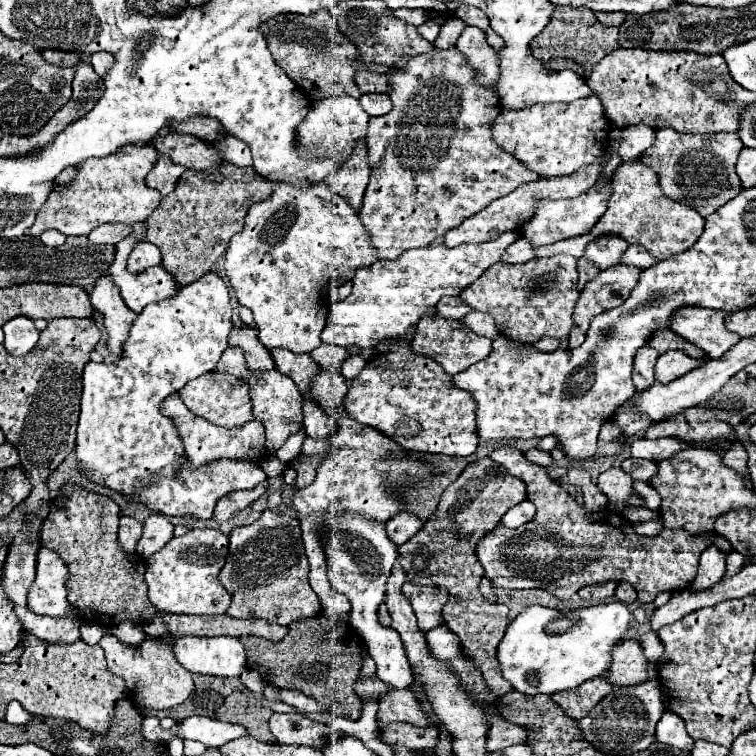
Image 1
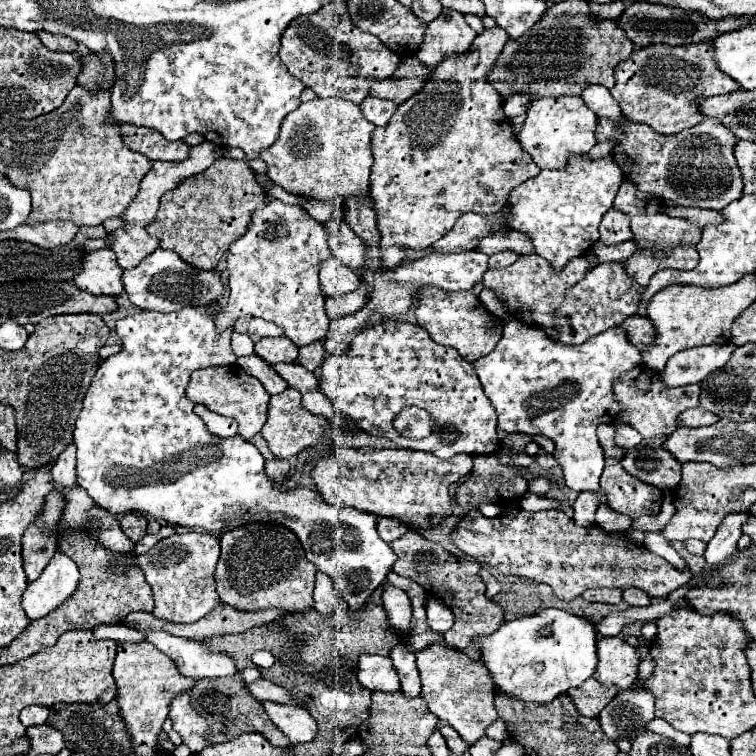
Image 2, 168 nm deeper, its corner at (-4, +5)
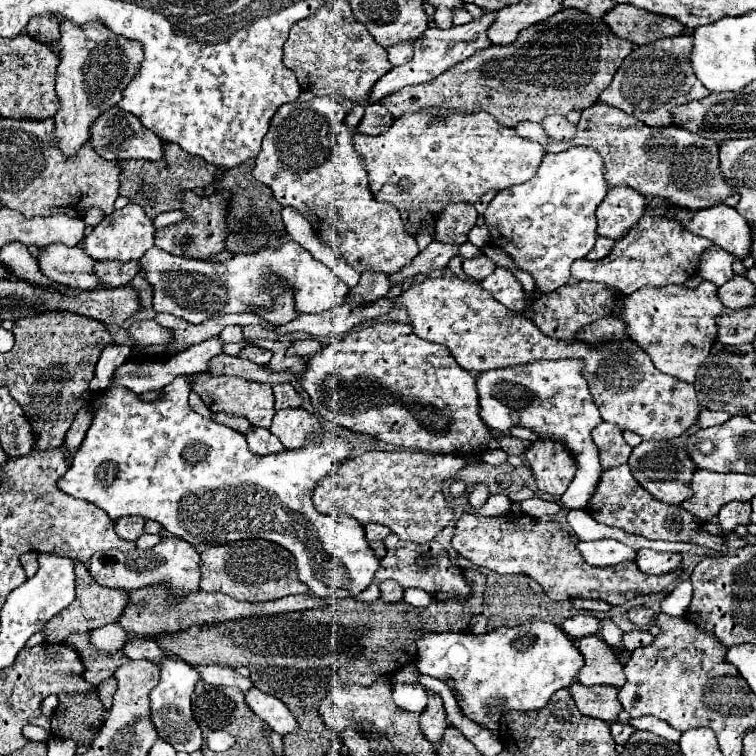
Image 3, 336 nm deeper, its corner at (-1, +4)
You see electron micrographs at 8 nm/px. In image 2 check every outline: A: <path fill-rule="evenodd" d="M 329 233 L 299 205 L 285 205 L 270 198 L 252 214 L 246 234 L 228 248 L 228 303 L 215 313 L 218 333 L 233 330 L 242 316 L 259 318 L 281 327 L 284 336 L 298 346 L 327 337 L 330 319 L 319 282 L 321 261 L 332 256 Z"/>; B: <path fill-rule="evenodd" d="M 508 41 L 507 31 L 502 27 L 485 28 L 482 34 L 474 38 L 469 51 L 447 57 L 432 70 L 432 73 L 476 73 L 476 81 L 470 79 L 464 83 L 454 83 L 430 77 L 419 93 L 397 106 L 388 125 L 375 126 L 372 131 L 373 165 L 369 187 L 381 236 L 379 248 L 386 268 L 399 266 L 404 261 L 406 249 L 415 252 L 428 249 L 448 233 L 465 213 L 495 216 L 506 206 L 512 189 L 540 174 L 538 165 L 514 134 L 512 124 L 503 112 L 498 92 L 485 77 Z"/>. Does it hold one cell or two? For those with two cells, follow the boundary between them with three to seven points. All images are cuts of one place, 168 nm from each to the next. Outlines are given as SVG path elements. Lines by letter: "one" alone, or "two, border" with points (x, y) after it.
A: one
B: one

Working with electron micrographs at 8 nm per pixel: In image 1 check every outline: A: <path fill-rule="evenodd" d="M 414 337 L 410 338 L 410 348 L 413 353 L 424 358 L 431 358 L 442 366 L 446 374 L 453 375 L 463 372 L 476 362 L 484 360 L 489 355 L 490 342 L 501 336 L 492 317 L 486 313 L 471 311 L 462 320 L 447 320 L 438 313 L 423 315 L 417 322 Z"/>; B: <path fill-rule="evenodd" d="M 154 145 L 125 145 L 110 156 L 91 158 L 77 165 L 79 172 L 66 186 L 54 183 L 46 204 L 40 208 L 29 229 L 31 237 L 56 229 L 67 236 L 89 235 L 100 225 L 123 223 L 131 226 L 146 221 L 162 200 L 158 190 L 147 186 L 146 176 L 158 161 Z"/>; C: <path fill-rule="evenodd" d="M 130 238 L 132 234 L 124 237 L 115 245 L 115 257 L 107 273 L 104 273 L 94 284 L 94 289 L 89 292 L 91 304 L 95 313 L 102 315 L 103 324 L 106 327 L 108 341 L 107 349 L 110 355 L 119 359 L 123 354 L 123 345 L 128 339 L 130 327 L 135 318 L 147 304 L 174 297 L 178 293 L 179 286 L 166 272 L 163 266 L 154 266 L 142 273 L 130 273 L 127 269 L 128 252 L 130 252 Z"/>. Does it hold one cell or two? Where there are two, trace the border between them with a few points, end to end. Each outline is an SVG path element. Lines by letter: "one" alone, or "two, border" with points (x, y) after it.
A: two, border (459, 321), (465, 330), (483, 335), (490, 341)
B: one
C: two, border (107, 272), (108, 277), (117, 288), (121, 299), (136, 315)

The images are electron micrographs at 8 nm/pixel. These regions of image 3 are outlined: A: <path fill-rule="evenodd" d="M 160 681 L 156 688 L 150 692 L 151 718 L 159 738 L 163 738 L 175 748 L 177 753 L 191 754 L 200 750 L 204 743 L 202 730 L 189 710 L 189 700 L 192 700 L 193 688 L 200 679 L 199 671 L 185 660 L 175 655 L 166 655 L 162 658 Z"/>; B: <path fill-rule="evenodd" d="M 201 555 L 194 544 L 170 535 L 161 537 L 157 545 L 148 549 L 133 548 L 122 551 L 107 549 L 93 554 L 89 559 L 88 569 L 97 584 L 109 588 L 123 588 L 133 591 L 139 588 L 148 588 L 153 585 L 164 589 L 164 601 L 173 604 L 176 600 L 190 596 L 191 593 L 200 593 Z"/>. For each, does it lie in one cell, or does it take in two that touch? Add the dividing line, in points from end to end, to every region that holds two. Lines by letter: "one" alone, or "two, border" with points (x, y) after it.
A: one
B: one

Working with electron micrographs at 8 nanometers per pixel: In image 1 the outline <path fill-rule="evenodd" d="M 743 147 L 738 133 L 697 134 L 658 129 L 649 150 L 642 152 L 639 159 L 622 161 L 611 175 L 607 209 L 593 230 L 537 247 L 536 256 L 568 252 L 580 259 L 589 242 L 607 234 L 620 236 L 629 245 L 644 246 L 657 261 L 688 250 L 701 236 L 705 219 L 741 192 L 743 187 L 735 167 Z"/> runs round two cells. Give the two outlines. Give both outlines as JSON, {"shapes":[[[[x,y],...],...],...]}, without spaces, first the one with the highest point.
{"shapes":[[[[660,128],[655,135],[653,146],[642,152],[639,160],[656,173],[659,186],[667,198],[696,210],[706,219],[741,192],[743,187],[735,167],[743,147],[744,143],[738,133],[697,134]]],[[[642,160],[622,161],[611,175],[610,187],[611,194],[608,197],[606,212],[593,226],[593,230],[577,237],[537,247],[536,256],[542,258],[555,256],[558,252],[568,252],[574,258],[580,259],[589,242],[603,235],[614,234],[623,238],[629,245],[644,246],[657,261],[661,261],[670,258],[672,254],[688,250],[701,236],[705,219],[696,210],[667,198],[659,186],[658,176]]]]}

